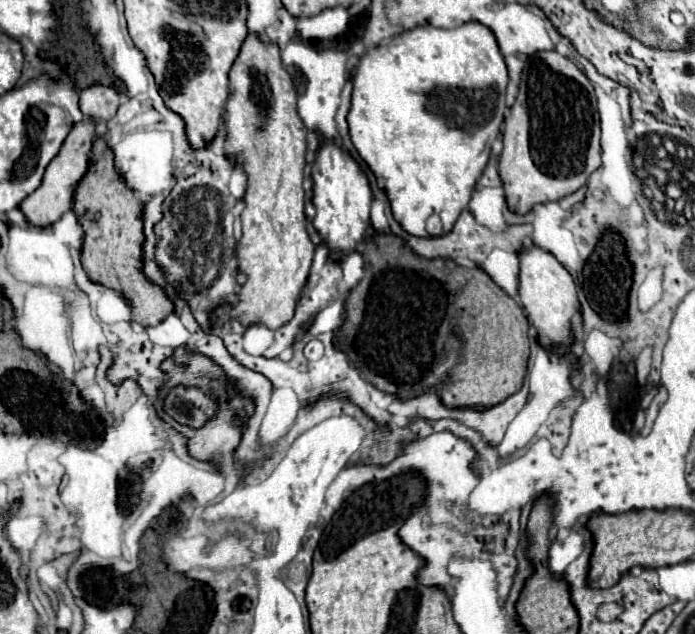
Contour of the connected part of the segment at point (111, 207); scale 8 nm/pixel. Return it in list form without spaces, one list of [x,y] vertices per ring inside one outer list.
[[[97,139],[91,147],[89,169],[75,189],[73,209],[83,227],[81,263],[87,277],[93,279],[93,283],[101,283],[113,291],[121,291],[133,311],[133,321],[141,323],[143,327],[153,327],[161,323],[169,313],[173,313],[173,305],[165,297],[163,289],[151,285],[141,273],[143,201],[137,199],[135,193],[125,187],[123,177],[115,173],[113,153],[103,139]]]

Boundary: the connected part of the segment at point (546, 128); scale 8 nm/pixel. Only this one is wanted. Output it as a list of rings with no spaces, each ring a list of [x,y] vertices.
[[[543,51],[529,57],[521,75],[519,95],[505,121],[503,151],[499,155],[499,177],[505,187],[509,211],[525,215],[539,203],[559,201],[581,189],[587,183],[589,175],[601,165],[599,135],[601,129],[595,91],[581,69],[573,61],[561,57],[557,51]]]

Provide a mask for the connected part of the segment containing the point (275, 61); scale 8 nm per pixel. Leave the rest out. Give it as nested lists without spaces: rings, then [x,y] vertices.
[[[247,35],[237,61],[229,71],[229,99],[225,105],[223,125],[227,129],[223,153],[229,161],[243,167],[247,175],[247,189],[243,195],[245,209],[241,211],[241,225],[243,235],[237,241],[235,257],[239,261],[239,273],[245,273],[245,283],[237,293],[237,303],[231,307],[217,307],[211,311],[213,325],[225,323],[241,323],[243,327],[249,325],[265,325],[269,329],[279,329],[285,325],[293,313],[301,289],[307,281],[309,267],[313,261],[315,245],[307,235],[307,219],[303,215],[303,171],[305,171],[305,149],[307,149],[307,129],[297,115],[297,93],[291,81],[291,75],[281,65],[279,47],[273,43],[263,43],[257,35]]]

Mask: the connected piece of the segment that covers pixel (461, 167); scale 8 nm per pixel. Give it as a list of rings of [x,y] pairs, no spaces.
[[[465,23],[457,29],[437,29],[433,25],[423,25],[423,27],[415,27],[407,33],[395,35],[391,39],[389,45],[385,45],[383,49],[369,49],[357,63],[355,67],[355,77],[353,77],[353,95],[351,95],[351,109],[347,115],[347,123],[349,123],[349,137],[351,143],[355,145],[359,157],[365,161],[365,165],[371,169],[371,173],[375,175],[377,187],[385,191],[389,205],[391,205],[391,213],[395,217],[395,221],[413,237],[429,237],[425,223],[431,215],[439,215],[441,225],[443,225],[443,233],[453,229],[453,223],[457,221],[457,217],[461,215],[461,211],[467,207],[473,187],[479,179],[479,175],[483,173],[487,161],[489,161],[489,153],[491,153],[491,143],[495,141],[497,133],[499,133],[499,125],[503,121],[503,113],[505,113],[505,89],[507,89],[507,67],[505,61],[499,53],[497,41],[493,37],[493,33],[481,25],[481,23]]]

